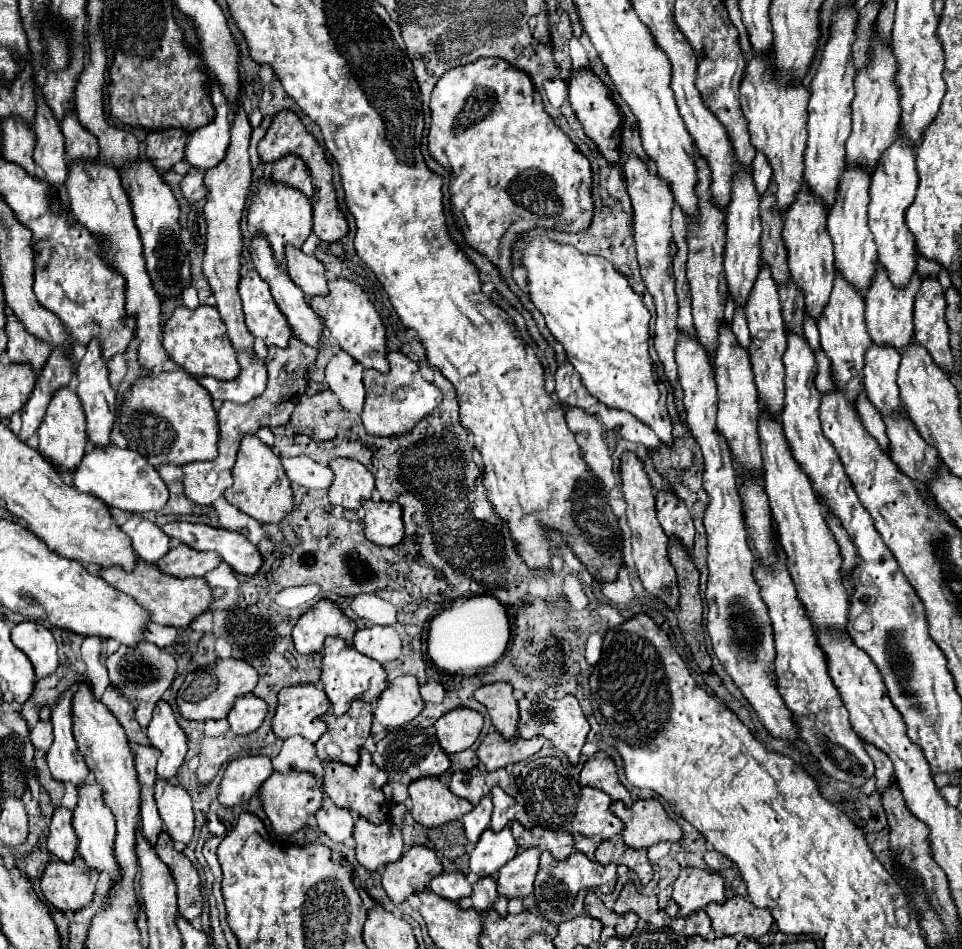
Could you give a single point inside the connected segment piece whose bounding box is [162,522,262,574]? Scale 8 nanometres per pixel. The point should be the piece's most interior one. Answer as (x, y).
(236, 551)

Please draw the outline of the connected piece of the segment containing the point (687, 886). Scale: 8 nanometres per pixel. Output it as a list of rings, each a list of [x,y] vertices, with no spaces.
[[[682,868],[672,884],[674,902],[680,906],[680,916],[704,908],[710,902],[724,904],[724,878],[718,872],[702,868]]]

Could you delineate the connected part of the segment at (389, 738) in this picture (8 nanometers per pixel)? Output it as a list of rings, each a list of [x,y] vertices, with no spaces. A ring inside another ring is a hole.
[[[404,724],[402,728],[388,732],[376,744],[376,752],[372,754],[372,760],[380,770],[384,770],[388,774],[388,782],[382,786],[382,792],[386,794],[386,800],[392,804],[408,800],[408,784],[412,780],[418,780],[424,776],[440,776],[442,772],[446,772],[450,768],[450,758],[440,748],[434,726],[422,728],[422,726]]]

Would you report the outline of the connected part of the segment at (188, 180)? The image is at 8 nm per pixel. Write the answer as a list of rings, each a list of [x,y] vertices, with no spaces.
[[[190,168],[188,174],[184,176],[180,188],[182,188],[182,194],[188,204],[194,204],[206,196],[206,188],[204,188],[202,178],[204,178],[204,170],[198,170],[198,168]]]

